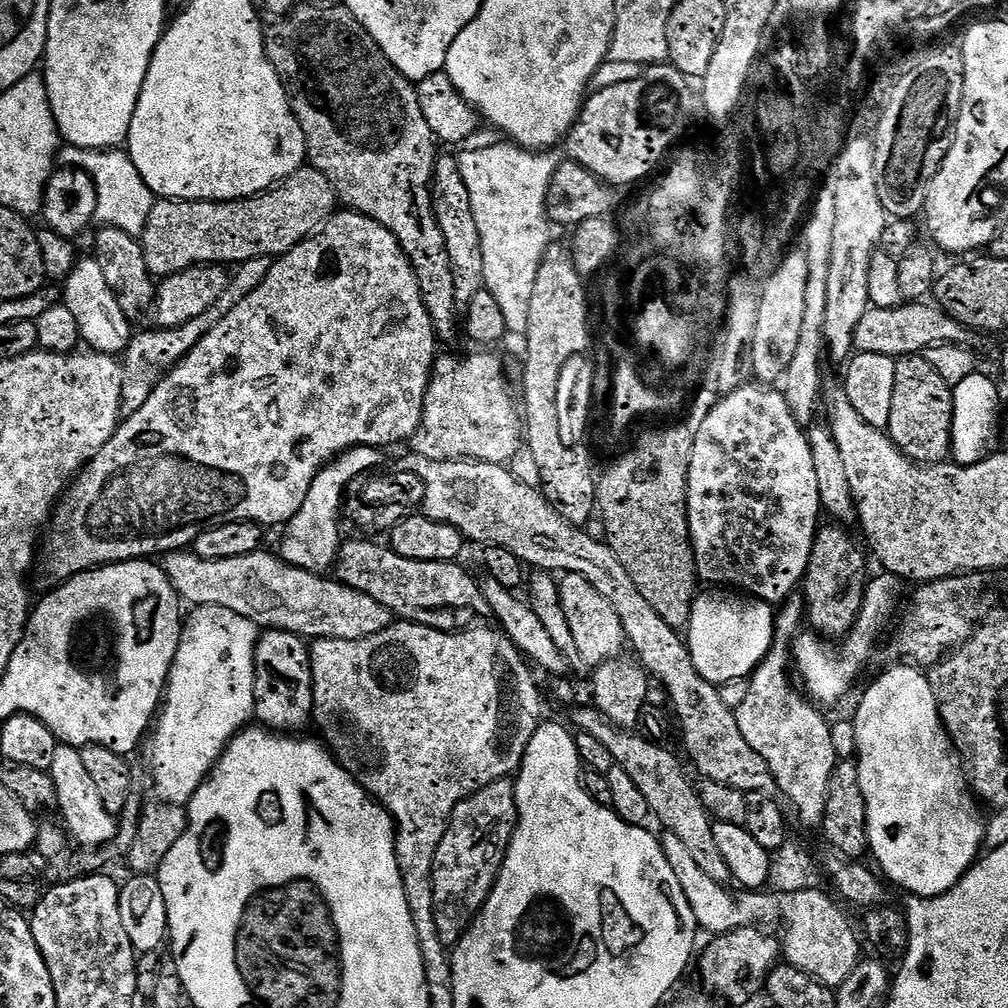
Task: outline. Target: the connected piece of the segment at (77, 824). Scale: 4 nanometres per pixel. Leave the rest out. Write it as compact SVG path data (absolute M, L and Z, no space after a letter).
M60 744L54 750L54 762L50 769L54 786L57 787L56 808L60 812L59 819L66 829L67 835L72 836L88 850L95 850L111 845L116 838L117 817L112 816L102 806L102 798L94 787L94 782L82 763L80 749L72 747L71 744Z

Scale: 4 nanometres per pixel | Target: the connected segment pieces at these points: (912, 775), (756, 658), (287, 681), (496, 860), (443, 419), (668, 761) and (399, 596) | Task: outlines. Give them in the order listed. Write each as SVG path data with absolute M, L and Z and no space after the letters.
M896 664L889 668L892 669L882 673L865 690L854 716L854 760L866 802L868 846L871 855L876 855L880 863L879 871L889 881L892 879L912 896L941 896L967 874L981 855L986 824L982 816L980 820L981 805L970 791L956 748L944 723L940 721L940 711L927 675L921 669L910 668L907 664Z
M732 590L713 592L716 592L713 596L697 595L692 603L686 643L694 670L698 670L706 682L717 686L732 680L748 680L772 648L772 639L776 636L776 612L773 605Z
M270 628L261 631L256 642L254 654L254 702L256 703L255 719L263 727L277 734L300 734L307 724L313 723L312 704L314 703L314 690L312 689L312 653L305 637L296 636L286 630Z
M511 779L490 782L490 786L482 786L482 790L478 790L474 794L467 796L462 802L458 802L458 806L453 810L452 821L448 823L446 834L438 846L438 854L434 854L434 874L432 875L432 881L434 882L434 926L438 926L438 938L442 938L442 942L446 946L457 944L466 935L468 929L473 927L474 921L479 917L480 908L487 902L488 895L492 893L492 888L496 885L500 867L504 864L512 836L516 833L516 824L518 821L520 819L518 818L518 806L516 805L516 785Z
M480 350L477 356L468 356L464 361L460 361L456 356L437 355L436 365L432 368L432 375L428 377L428 390L424 399L424 410L422 412L422 422L420 429L411 438L411 451L417 456L425 456L431 460L481 460L487 464L507 465L520 453L522 447L522 412L518 407L518 400L512 397L512 388L508 385L508 376L504 373L504 364L496 356L491 356L491 351Z
M579 708L575 709L577 712L572 716L573 722L576 723L575 731L585 732L606 746L613 765L626 770L627 776L638 785L638 791L646 798L646 806L650 806L652 816L661 824L661 829L676 835L686 845L686 850L690 850L691 857L694 862L698 862L703 873L714 878L719 884L727 885L732 880L732 875L726 862L722 862L722 853L714 842L714 821L702 806L697 785L688 781L679 758L670 749L663 748L666 747L663 743L652 743L641 736L639 731L616 728L597 708Z
M360 538L340 545L340 552L334 567L335 579L339 580L345 588L353 588L362 594L370 594L374 602L386 606L393 617L410 624L430 626L434 630L443 632L459 632L471 625L475 616L488 616L489 607L486 598L481 592L481 585L477 582L460 562L450 561L414 561L411 558L400 557L390 546L384 548L375 544L375 539Z

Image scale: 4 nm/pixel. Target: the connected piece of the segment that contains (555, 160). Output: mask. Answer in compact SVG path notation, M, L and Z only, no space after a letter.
M504 142L508 144L488 144L485 148L472 148L469 152L459 153L460 173L462 180L470 190L470 206L474 210L474 222L478 222L478 234L482 238L482 266L484 267L484 287L490 294L494 294L494 299L498 301L498 306L502 306L502 315L506 317L506 326L509 333L527 333L530 322L530 298L534 298L534 282L538 279L538 270L544 261L544 255L550 243L548 228L550 221L548 218L548 187L556 173L556 167L562 162L562 156L556 150L533 150L522 148L515 142Z

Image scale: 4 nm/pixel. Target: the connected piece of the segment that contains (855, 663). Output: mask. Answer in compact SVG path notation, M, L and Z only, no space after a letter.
M879 573L880 576L865 583L862 608L858 618L848 635L843 637L839 645L838 658L830 658L830 647L823 639L811 631L803 631L792 644L793 667L801 676L806 690L805 693L819 705L830 706L840 701L851 688L864 664L869 660L878 640L885 632L888 624L893 623L899 611L900 598L906 588L902 579L892 573Z

